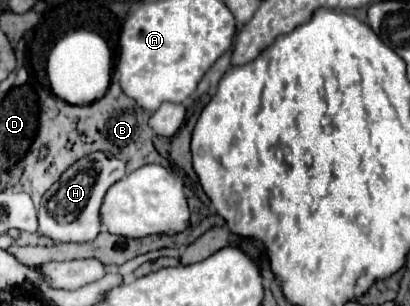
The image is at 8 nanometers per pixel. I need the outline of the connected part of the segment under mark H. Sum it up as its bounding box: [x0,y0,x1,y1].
[38,153,124,243]

